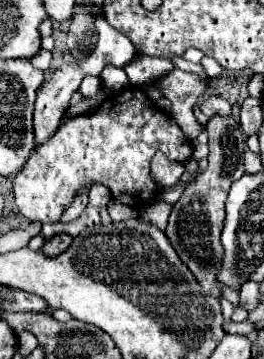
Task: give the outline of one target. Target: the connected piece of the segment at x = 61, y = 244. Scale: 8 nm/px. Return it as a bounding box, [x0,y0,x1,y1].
[43,233,71,257]

